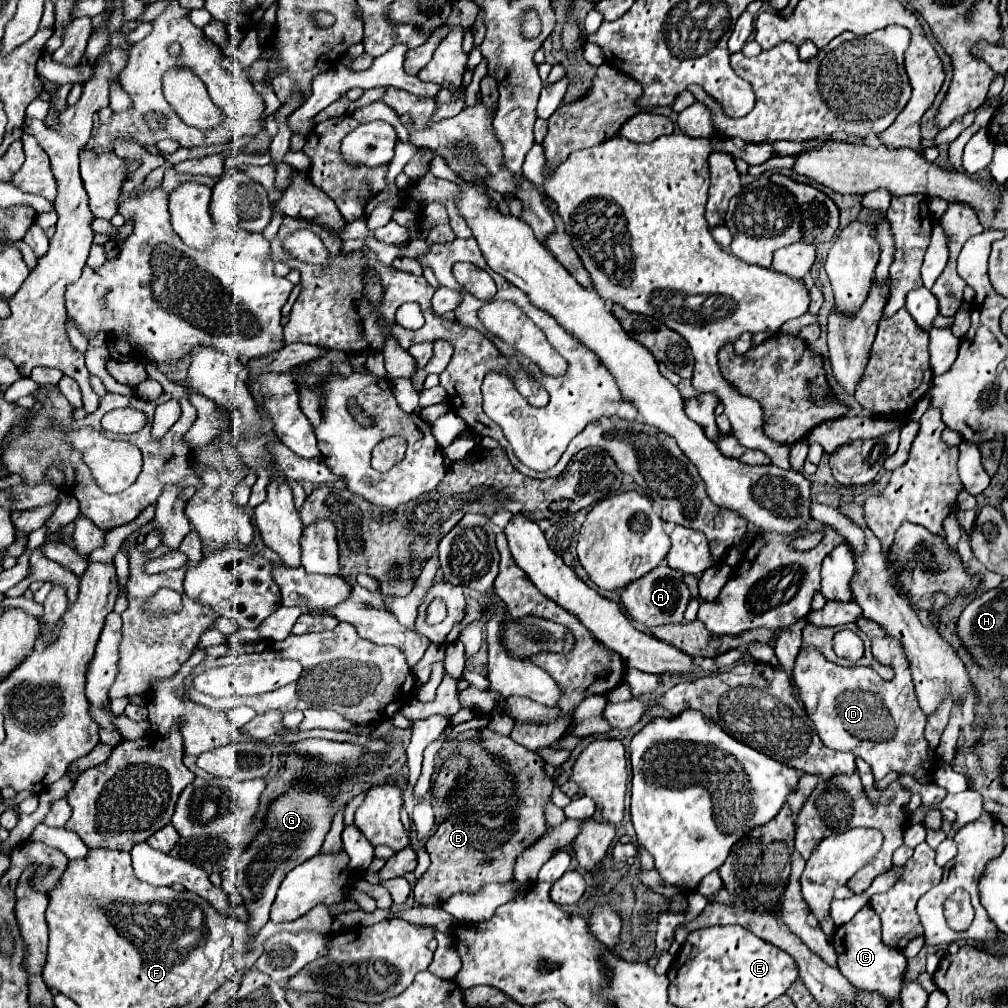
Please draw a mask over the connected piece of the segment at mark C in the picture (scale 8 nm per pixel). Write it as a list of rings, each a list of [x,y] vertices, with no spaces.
[[[864,906],[848,924],[836,928],[832,936],[832,946],[838,954],[838,970],[852,986],[880,992],[882,996],[886,996],[888,1002],[892,1002],[900,994],[902,972],[906,970],[906,956],[902,954],[902,950],[894,950],[882,942],[880,918],[874,914],[872,906]]]

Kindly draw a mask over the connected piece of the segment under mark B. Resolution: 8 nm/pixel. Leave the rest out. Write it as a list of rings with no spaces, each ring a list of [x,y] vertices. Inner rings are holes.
[[[488,726],[480,728],[476,738],[480,746],[492,756],[492,760],[502,764],[502,768],[506,768],[506,772],[512,776],[516,786],[516,802],[510,808],[496,810],[496,814],[468,808],[466,812],[448,814],[440,822],[438,830],[424,844],[430,856],[430,866],[414,886],[414,900],[420,906],[440,906],[456,892],[478,890],[490,882],[510,882],[516,858],[548,830],[542,808],[550,800],[552,778],[544,776],[544,762],[540,756],[526,750],[524,746],[520,748],[520,744],[516,744],[512,738],[498,734]],[[484,858],[492,858],[492,862],[488,866],[480,866],[478,862]]]

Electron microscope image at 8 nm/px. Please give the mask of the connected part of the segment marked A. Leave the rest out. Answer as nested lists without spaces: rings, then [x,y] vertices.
[[[658,566],[638,582],[632,582],[624,592],[622,592],[622,604],[626,614],[636,620],[638,624],[652,628],[652,626],[664,626],[664,624],[680,624],[684,620],[686,606],[690,602],[690,590],[682,580],[682,574],[668,568],[668,566]]]

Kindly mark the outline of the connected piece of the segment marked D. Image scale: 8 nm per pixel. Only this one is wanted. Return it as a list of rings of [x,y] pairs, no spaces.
[[[858,618],[854,624],[858,624],[862,632],[868,632],[874,646],[874,656],[880,662],[896,662],[896,678],[892,682],[882,680],[880,686],[880,678],[874,670],[864,666],[838,666],[828,662],[820,650],[810,646],[808,650],[800,650],[792,668],[792,684],[796,688],[798,700],[804,704],[810,720],[814,722],[820,740],[828,748],[860,756],[870,764],[876,780],[882,780],[892,770],[916,778],[930,778],[936,760],[928,764],[928,742],[924,738],[926,716],[916,702],[904,648],[872,620]]]

